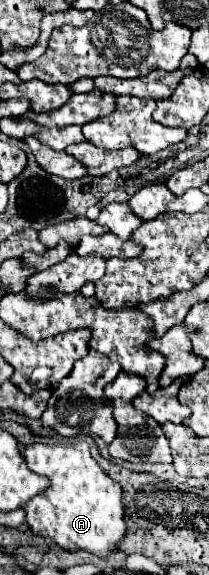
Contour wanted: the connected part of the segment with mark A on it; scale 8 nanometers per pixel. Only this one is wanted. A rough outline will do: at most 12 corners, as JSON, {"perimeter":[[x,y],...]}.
{"perimeter":[[85,439],[31,444],[51,486],[23,510],[63,550],[111,554],[125,536],[121,484]]}

